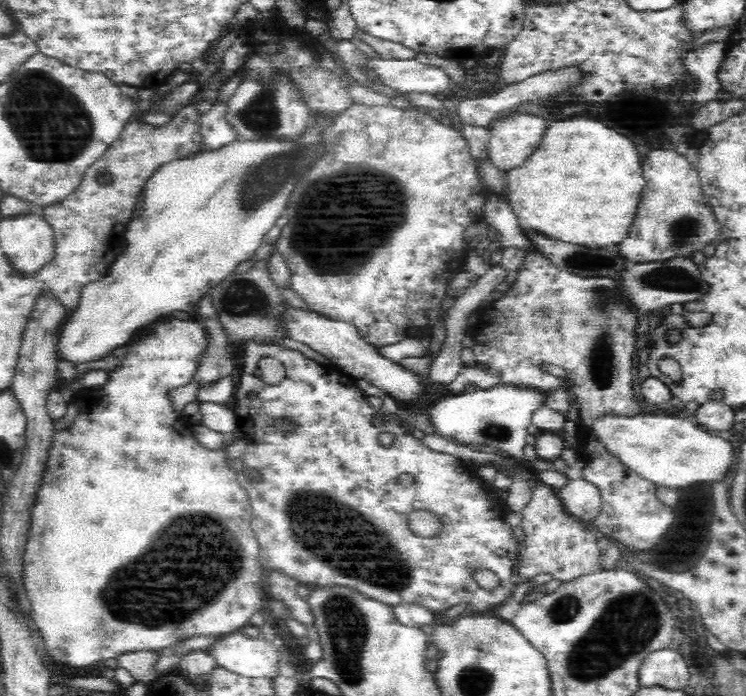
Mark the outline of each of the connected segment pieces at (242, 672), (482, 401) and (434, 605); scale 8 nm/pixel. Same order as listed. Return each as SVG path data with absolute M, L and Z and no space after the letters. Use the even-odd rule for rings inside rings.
M236 631L219 637L210 646L217 668L247 679L274 680L280 670L279 651L262 637L252 639Z
M500 383L490 388L466 391L461 395L447 394L444 400L434 404L427 413L442 437L456 443L494 446L508 452L509 457L518 459L525 454L528 426L533 424L533 418L540 412L540 408L546 408L549 394L548 389Z
M254 340L244 342L244 363L242 364L242 372L238 372L238 384L236 384L236 392L234 396L238 399L238 410L236 410L237 428L241 428L245 436L247 447L245 453L240 457L244 468L256 470L260 472L260 480L250 478L246 472L237 472L236 480L246 495L250 499L251 506L251 527L254 538L258 541L260 564L265 574L270 572L280 572L286 577L311 587L333 587L346 586L360 593L362 596L376 600L388 606L396 606L396 604L417 604L425 606L433 610L434 613L442 613L447 608L462 605L467 610L467 614L495 614L498 607L503 605L511 595L513 590L514 568L519 561L519 554L522 553L522 536L519 530L510 526L506 522L508 514L508 505L506 498L498 496L492 498L494 492L498 492L499 488L494 481L486 481L480 479L478 473L475 472L470 465L472 461L460 459L452 454L444 452L436 452L424 445L419 438L412 435L412 430L406 430L406 425L400 423L397 416L392 412L384 412L380 408L372 408L367 402L367 395L355 384L354 380L350 380L342 371L334 364L320 364L317 361L307 358L302 352L280 346L280 344L262 344ZM263 358L276 358L284 365L284 378L278 384L266 384L261 377L254 375L254 370L259 367L259 362ZM374 418L380 418L382 424L380 426L372 425ZM280 424L292 424L292 430L282 430L278 428ZM380 432L390 432L394 435L393 443L389 447L382 447L378 444L378 434ZM426 509L435 512L444 523L444 530L434 536L434 538L420 538L408 528L406 514L411 510ZM477 570L490 570L498 576L499 585L493 590L485 590L477 585L472 579L472 575Z

